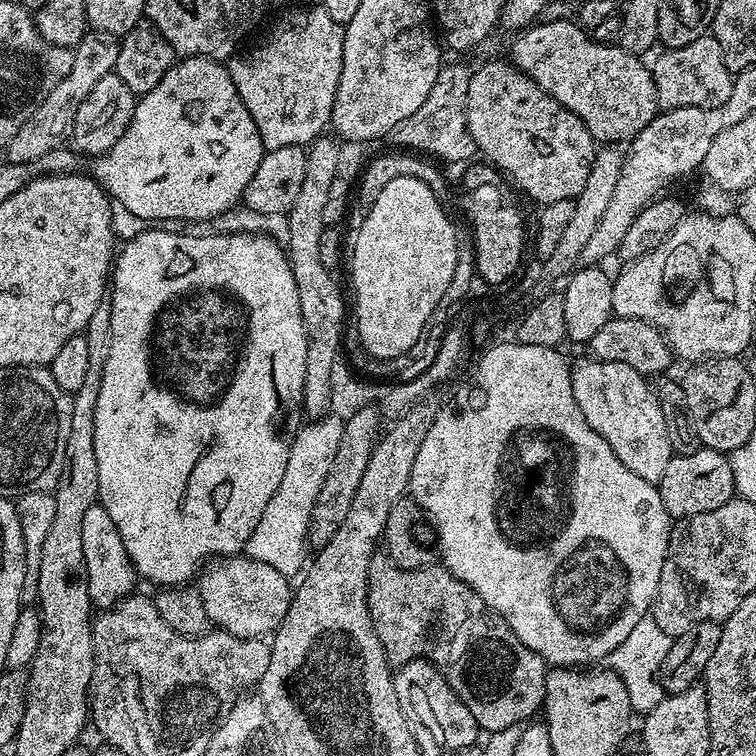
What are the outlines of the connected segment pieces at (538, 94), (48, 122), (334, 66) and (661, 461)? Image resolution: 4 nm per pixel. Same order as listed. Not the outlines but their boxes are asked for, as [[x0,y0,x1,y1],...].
[[466,60,597,206],[6,30,120,164],[226,6,344,151],[571,359,674,485]]

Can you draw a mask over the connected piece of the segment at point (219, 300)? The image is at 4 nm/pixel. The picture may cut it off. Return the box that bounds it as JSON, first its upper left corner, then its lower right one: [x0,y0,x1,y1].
[94,226,308,586]

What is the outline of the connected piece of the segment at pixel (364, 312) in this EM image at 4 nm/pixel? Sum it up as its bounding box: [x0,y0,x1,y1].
[350,178,458,360]

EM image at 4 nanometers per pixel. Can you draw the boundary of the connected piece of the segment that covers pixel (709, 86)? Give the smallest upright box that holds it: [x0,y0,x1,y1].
[650,34,734,109]

